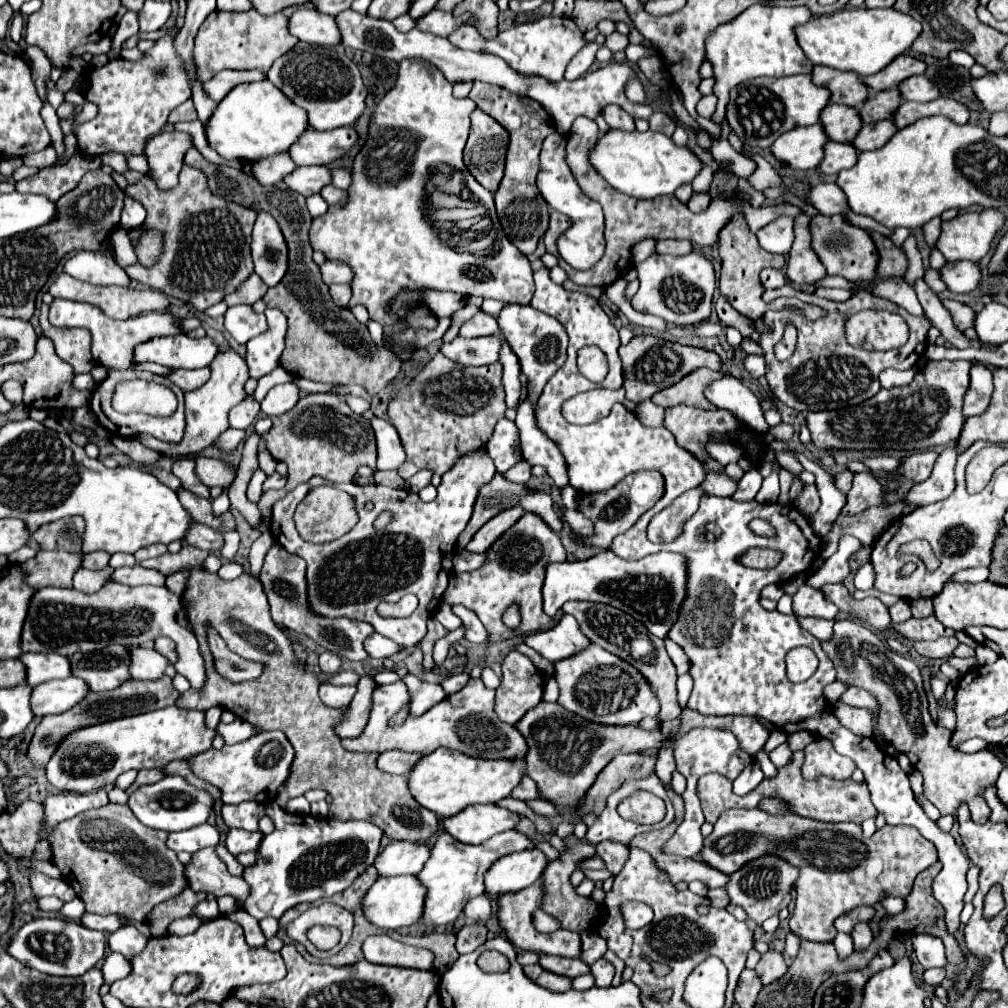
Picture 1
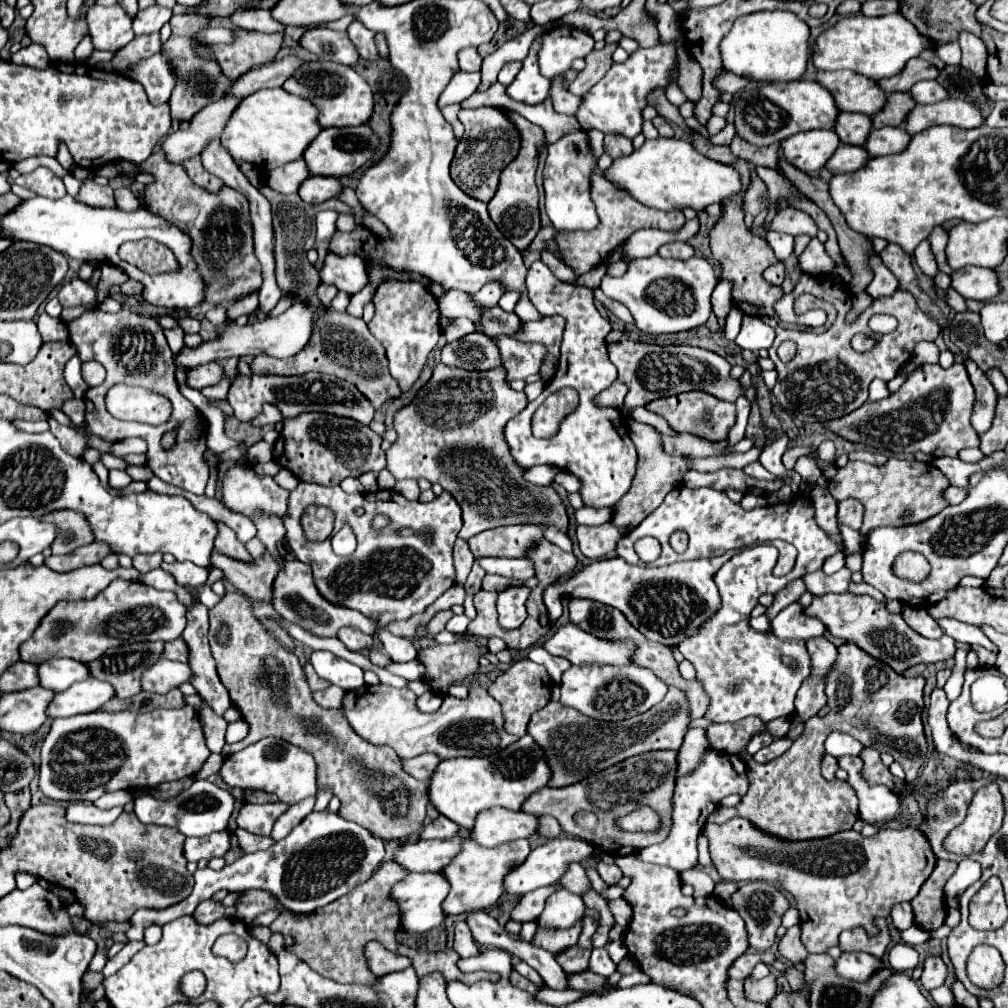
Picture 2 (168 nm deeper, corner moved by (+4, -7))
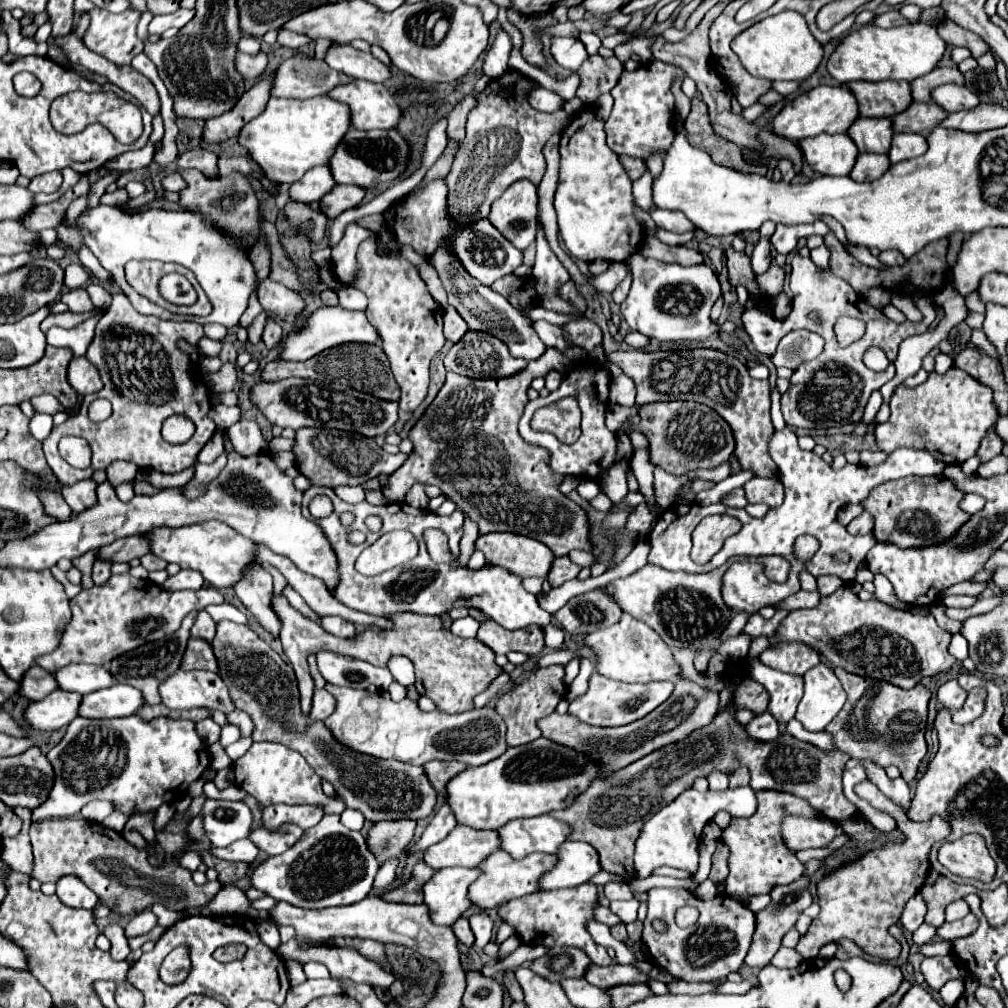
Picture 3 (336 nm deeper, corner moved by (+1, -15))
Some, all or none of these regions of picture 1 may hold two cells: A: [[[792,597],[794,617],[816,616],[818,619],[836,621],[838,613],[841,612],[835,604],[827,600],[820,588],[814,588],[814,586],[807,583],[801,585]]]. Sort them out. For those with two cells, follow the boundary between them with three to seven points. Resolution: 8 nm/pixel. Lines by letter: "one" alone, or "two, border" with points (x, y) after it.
A: one

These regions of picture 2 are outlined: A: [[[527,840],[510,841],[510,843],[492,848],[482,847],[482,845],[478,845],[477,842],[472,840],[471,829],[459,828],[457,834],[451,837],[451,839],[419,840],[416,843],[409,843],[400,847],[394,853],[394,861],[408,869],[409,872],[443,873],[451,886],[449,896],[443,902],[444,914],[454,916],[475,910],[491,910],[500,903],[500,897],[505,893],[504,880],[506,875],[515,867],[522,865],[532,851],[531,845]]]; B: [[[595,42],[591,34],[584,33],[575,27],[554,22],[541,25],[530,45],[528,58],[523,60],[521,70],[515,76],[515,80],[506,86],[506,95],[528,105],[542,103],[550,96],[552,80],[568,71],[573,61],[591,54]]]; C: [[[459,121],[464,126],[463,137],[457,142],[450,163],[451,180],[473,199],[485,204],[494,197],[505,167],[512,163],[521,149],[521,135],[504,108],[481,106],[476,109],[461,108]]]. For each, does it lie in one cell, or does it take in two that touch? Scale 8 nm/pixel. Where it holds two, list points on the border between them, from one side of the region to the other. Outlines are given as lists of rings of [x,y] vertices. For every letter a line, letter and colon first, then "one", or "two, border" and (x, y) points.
A: two, border (471, 840), (467, 839), (461, 845), (460, 850), (441, 871)
B: two, border (556, 23), (543, 36), (537, 54), (539, 70), (551, 80)
C: one

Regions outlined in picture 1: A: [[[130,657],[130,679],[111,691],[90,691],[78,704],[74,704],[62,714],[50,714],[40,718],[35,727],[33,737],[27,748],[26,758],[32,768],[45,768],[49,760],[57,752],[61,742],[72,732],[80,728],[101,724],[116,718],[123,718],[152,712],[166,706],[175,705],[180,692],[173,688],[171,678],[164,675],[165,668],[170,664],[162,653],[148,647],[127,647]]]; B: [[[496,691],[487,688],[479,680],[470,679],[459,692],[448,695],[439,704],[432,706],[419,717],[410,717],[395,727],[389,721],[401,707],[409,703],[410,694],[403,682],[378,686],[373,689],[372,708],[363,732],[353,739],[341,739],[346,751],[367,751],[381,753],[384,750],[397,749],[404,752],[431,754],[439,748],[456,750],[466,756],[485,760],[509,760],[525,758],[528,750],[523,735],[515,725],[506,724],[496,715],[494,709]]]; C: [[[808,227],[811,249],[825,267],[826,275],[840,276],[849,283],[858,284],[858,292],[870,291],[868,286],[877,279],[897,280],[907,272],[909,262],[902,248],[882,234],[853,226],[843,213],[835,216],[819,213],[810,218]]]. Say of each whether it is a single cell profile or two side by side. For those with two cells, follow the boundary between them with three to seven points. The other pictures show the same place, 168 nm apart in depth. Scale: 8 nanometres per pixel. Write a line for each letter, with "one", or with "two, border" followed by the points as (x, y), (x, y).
A: two, border (163, 675), (150, 680), (130, 679)
B: one
C: two, border (870, 232), (869, 235), (878, 252), (878, 263), (875, 269), (878, 278)

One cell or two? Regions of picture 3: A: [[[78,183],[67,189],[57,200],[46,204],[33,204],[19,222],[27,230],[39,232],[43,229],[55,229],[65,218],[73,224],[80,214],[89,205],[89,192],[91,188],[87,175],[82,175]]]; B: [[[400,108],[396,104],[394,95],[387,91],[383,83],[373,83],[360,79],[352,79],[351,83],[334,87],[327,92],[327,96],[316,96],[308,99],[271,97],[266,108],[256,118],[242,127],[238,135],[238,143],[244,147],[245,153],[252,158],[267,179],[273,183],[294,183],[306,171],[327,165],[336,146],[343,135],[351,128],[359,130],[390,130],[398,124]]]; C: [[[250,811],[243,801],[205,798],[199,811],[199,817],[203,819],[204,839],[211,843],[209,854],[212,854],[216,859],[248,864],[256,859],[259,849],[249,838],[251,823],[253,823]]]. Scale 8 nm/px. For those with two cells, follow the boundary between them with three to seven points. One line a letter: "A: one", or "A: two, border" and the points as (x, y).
A: two, border (88, 192), (78, 195), (68, 205), (64, 213), (65, 217)
B: two, border (326, 96), (342, 102), (347, 107), (348, 120), (351, 127)
C: two, border (248, 838), (243, 837), (234, 840), (226, 846), (211, 846)

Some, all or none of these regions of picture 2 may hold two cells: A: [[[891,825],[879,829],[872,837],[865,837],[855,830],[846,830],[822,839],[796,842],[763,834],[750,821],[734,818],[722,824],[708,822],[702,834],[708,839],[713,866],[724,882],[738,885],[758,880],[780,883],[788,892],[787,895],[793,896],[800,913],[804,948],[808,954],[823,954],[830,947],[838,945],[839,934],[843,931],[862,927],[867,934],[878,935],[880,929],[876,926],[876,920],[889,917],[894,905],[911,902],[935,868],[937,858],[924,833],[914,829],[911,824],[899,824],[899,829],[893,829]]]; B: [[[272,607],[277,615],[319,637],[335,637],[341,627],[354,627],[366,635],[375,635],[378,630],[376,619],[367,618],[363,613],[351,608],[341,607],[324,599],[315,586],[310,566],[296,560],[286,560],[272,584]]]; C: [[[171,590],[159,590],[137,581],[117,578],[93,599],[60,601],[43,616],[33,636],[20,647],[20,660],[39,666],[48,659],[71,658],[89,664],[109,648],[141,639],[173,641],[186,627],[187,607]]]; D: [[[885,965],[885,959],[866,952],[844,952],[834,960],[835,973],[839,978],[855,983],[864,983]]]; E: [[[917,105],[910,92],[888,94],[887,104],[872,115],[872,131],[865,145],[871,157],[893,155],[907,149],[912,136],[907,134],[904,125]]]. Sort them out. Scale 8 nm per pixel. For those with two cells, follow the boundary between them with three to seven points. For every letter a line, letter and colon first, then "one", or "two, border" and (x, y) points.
A: one
B: one
C: one
D: one
E: two, border (903, 127), (885, 125), (872, 128)

